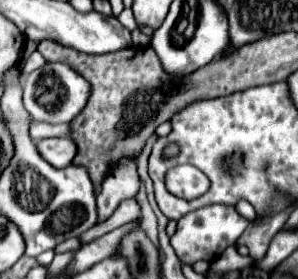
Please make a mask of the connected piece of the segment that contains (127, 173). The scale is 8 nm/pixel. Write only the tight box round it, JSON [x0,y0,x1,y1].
[96,158,140,222]

